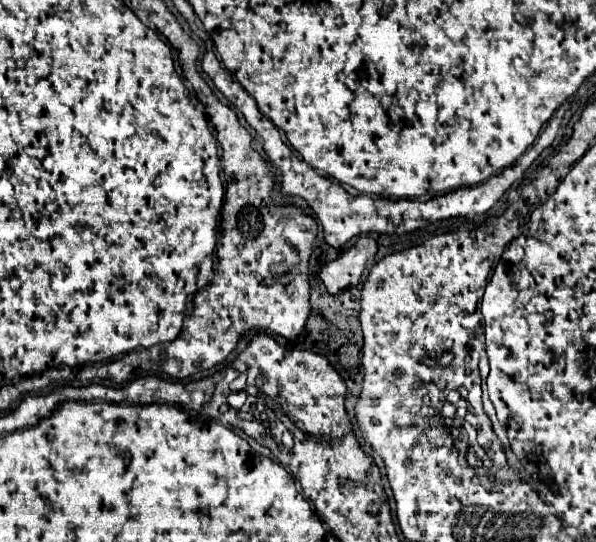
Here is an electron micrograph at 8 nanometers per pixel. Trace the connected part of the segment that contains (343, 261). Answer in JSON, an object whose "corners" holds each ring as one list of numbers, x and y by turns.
{"corners":[[361,236,339,258,325,264,323,270,319,272,319,278,327,286,329,294,339,294,351,286,357,286,367,260,375,254,377,254,377,242,369,236]]}

